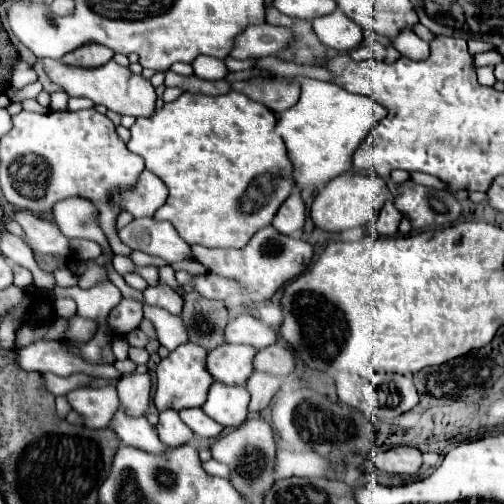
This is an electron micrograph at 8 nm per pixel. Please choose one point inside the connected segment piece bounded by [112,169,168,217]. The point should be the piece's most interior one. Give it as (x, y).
(150, 194)

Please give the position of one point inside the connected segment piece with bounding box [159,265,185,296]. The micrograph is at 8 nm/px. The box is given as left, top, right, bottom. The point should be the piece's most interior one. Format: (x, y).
(166, 273)

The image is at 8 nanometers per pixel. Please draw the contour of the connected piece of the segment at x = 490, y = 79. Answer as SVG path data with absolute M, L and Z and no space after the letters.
M480 67L476 71L476 75L478 75L478 83L482 87L494 87L496 79L494 79L494 73L492 73L492 67Z

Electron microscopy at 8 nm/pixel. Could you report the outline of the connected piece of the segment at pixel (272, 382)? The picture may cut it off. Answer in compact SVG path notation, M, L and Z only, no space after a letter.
M254 371L250 375L250 379L246 381L246 389L250 393L250 403L248 403L248 411L262 411L264 407L268 407L270 399L274 397L274 393L280 387L280 377L268 375L268 373L258 373Z

